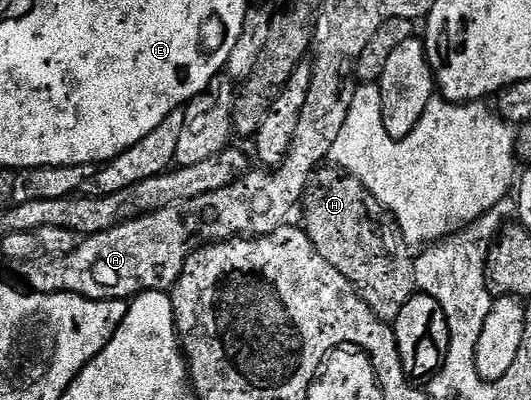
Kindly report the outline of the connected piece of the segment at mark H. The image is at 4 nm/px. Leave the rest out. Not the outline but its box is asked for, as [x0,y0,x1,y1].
[303,165,417,321]

